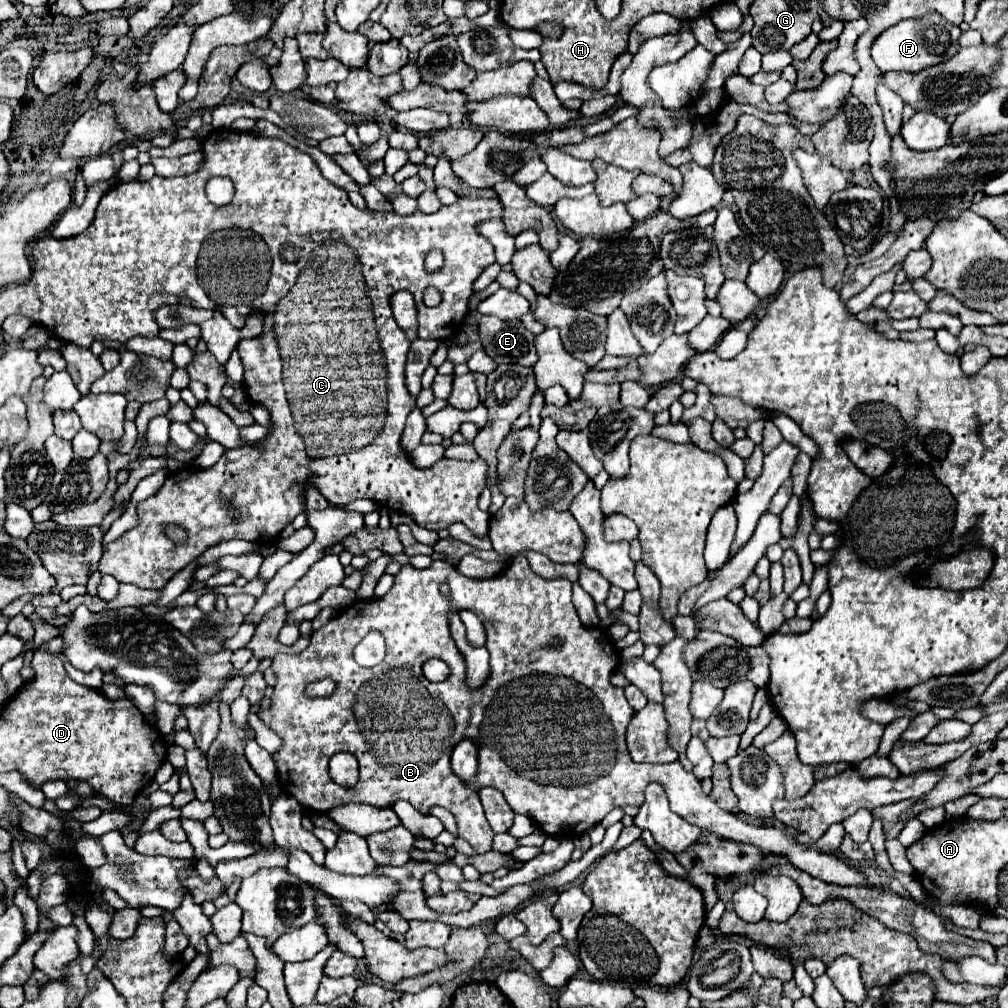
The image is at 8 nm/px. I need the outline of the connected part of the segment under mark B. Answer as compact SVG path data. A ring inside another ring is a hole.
M520 553L512 559L512 563L508 565L508 569L504 569L504 573L500 573L498 577L492 577L492 579L484 579L484 581L478 581L470 577L463 576L454 565L450 565L448 561L432 561L432 565L428 569L414 569L412 565L404 565L402 571L394 577L394 585L392 589L380 597L380 599L368 599L368 601L356 601L354 605L346 607L340 615L336 615L332 621L328 621L324 627L320 627L318 631L312 633L310 637L310 645L302 651L302 653L296 653L296 655L274 655L272 657L272 671L276 673L276 685L274 685L274 695L272 695L272 705L270 709L262 709L258 713L258 717L272 729L276 731L280 737L282 737L282 749L278 753L274 753L274 761L276 761L276 767L278 767L278 783L280 787L284 787L284 791L292 797L296 797L296 801L306 807L306 809L314 809L318 813L328 813L332 807L338 807L338 805L344 805L344 803L350 803L350 801L358 801L358 803L368 803L368 805L374 805L374 807L388 807L390 801L394 797L402 797L402 799L408 799L420 813L428 815L432 807L440 805L440 807L446 807L454 813L456 817L456 823L458 823L458 837L466 839L476 853L486 853L492 849L492 841L494 832L485 817L484 811L482 811L482 805L478 801L478 795L476 795L476 787L496 787L498 791L502 791L502 795L506 797L508 805L512 807L514 813L522 813L522 815L528 815L530 819L534 819L534 823L538 827L542 827L542 831L546 835L552 835L552 837L558 837L558 839L564 839L564 837L574 837L574 835L582 835L584 831L588 831L590 827L598 825L612 809L616 807L624 807L624 805L642 805L642 797L644 797L644 789L650 781L658 781L664 789L666 789L666 795L668 795L668 801L670 801L670 809L674 813L678 813L680 817L684 817L686 821L698 825L700 829L704 831L710 831L714 835L720 835L724 839L730 839L730 841L738 841L738 843L750 843L750 845L756 845L760 847L764 853L772 853L776 857L786 857L796 869L800 871L806 871L810 873L812 877L816 879L822 879L826 883L832 883L832 885L840 885L840 887L846 887L846 885L852 885L852 887L878 887L874 885L858 867L846 863L846 859L834 855L834 853L822 853L822 851L816 851L816 849L810 849L810 847L804 847L802 843L798 843L796 835L790 835L786 833L784 829L776 829L776 827L762 827L762 825L750 825L750 823L744 823L742 819L738 819L734 813L730 811L724 811L718 807L718 803L706 795L700 787L700 781L692 775L692 773L686 773L680 765L680 761L672 761L672 763L666 763L666 765L652 765L652 763L634 763L626 751L626 725L630 721L630 717L634 715L634 709L628 705L626 697L624 697L624 689L622 687L614 687L610 683L610 677L612 673L616 671L618 667L618 653L614 649L614 645L610 643L612 639L606 635L608 631L606 629L590 629L582 625L578 613L576 613L576 607L572 603L572 583L564 577L560 579L544 579L540 577L538 573L534 573L528 565L528 559ZM447 585L449 587L449 595L446 597L440 587ZM462 609L470 609L474 611L478 617L484 617L484 625L486 625L486 647L490 651L490 677L486 679L484 687L480 689L482 697L480 701L480 709L472 709L476 703L458 703L458 689L466 689L466 665L464 665L464 657L460 655L460 651L456 649L454 645L454 639L450 637L450 627L448 627L448 617L452 611L462 611ZM370 631L380 631L386 639L386 657L380 665L376 667L358 667L358 663L354 661L354 647L358 645L358 641L362 641ZM430 657L438 657L442 659L444 663L448 663L450 667L450 677L444 681L444 683L432 683L428 681L424 675L422 675L422 663ZM324 677L330 677L336 681L336 691L332 693L332 697L316 697L316 699L310 699L304 695L304 687L312 681L320 681ZM464 739L470 739L474 745L480 747L478 751L478 775L472 783L462 783L450 769L450 755L454 751L454 747L464 741ZM338 751L350 751L356 759L358 759L358 765L360 765L360 781L346 789L346 787L340 787L336 785L330 777L328 777L328 761L332 755L336 755Z

